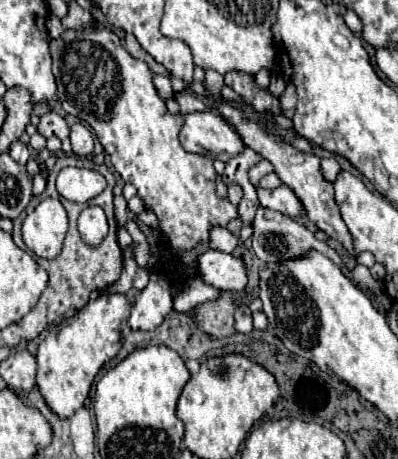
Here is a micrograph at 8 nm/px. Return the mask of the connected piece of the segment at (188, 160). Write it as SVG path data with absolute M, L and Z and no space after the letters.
M98 28L96 32L76 32L66 30L60 40L50 42L50 52L54 60L54 76L58 84L58 100L62 108L84 120L98 136L104 152L110 156L112 166L122 176L124 182L130 182L144 206L152 210L158 218L158 230L166 238L168 246L174 250L194 250L196 244L208 240L208 232L220 224L226 226L232 218L238 216L238 208L230 204L228 198L216 194L216 170L210 156L200 156L186 152L178 142L178 130L182 128L182 116L170 116L166 112L164 100L158 96L152 84L152 72L142 60L132 58L120 38L106 30Z

